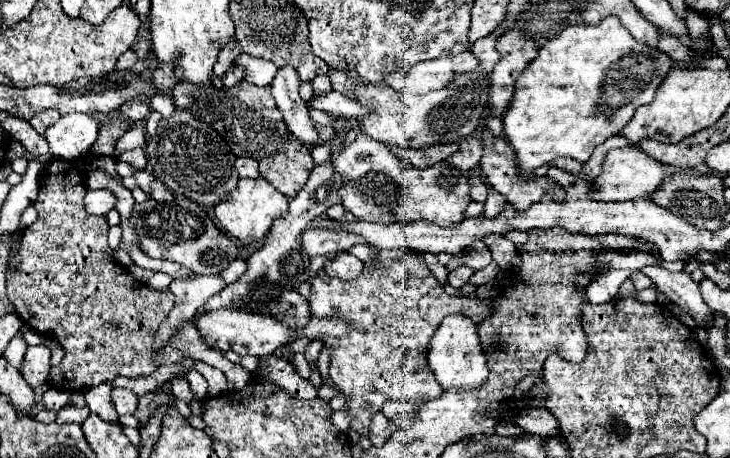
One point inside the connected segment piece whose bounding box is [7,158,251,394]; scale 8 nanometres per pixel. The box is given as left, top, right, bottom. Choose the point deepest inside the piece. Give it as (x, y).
(67, 286)

